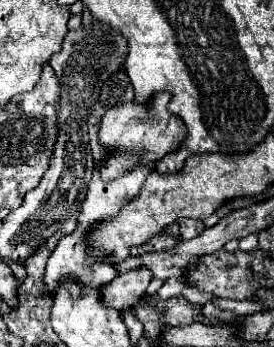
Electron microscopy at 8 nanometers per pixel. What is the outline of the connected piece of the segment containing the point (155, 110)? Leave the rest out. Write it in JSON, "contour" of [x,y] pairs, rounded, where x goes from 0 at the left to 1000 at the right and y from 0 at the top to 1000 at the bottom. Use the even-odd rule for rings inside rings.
{"contour":[[[588,265],[551,288],[536,311],[500,311],[500,294],[471,294],[391,317],[361,375],[361,415],[391,438],[383,461],[369,461],[369,478],[354,484],[376,524],[427,519],[471,501],[493,478],[566,467],[653,421],[661,398],[675,398],[675,357],[661,352],[661,340],[646,346],[609,323],[617,282],[617,265]]]}

